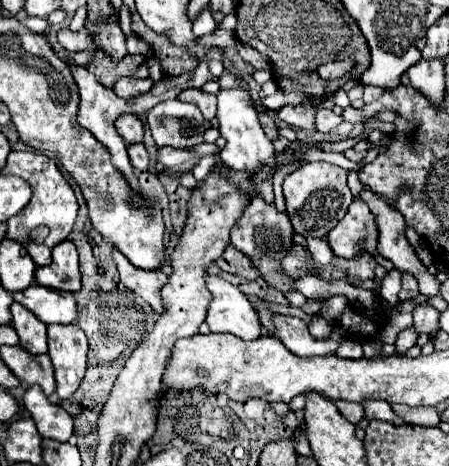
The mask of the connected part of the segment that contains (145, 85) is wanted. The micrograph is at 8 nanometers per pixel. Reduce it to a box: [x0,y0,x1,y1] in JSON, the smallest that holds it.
[115,77,151,101]

